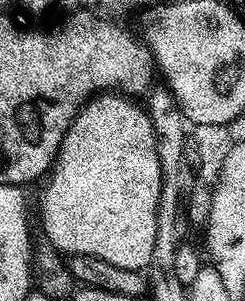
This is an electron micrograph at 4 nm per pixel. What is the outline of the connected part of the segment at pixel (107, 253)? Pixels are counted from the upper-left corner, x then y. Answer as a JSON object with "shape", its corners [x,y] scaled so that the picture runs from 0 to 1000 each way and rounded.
{"shape":[[[408,302],[359,326],[327,359],[294,419],[269,435],[269,449],[245,478],[245,508],[229,518],[229,542],[204,565],[192,591],[196,618],[180,628],[180,658],[163,668],[163,734],[180,744],[180,774],[196,784],[192,811],[208,824],[261,847],[314,854],[396,854],[433,874],[465,874],[465,887],[514,887],[518,894],[567,894],[588,900],[612,874],[612,847],[624,844],[633,801],[633,741],[645,714],[653,641],[653,555],[645,528],[645,488],[637,485],[629,422],[604,389],[604,365],[567,332],[522,316],[494,316],[473,302]]]}

